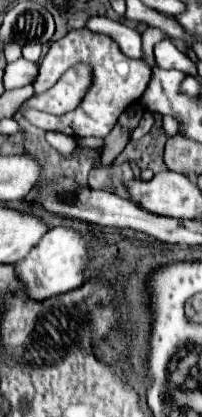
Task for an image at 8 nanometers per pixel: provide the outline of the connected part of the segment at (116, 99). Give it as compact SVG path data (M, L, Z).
M77 29L77 31L69 31L63 39L55 41L49 47L45 59L39 65L39 75L33 83L35 95L41 95L49 87L53 87L67 69L71 69L79 63L85 63L91 67L91 87L89 87L87 95L83 97L83 101L77 105L77 109L73 109L71 113L65 113L65 115L47 115L45 111L37 111L33 107L23 107L21 113L31 125L35 125L43 131L59 131L59 133L65 133L71 137L105 137L115 127L119 115L129 105L139 101L141 95L145 93L145 89L151 81L151 67L145 61L137 61L137 59L123 55L119 45L109 35L93 33L89 29Z

